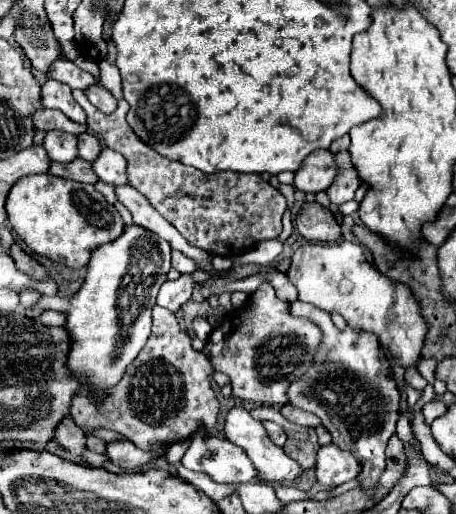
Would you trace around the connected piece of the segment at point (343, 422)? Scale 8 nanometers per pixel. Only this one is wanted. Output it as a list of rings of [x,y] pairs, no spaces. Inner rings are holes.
[[[292,303],[290,313],[312,319],[324,333],[320,349],[314,357],[314,367],[310,367],[310,371],[288,389],[290,403],[320,417],[322,425],[332,435],[332,443],[344,451],[352,451],[358,459],[362,467],[356,477],[360,483],[358,487],[366,491],[374,489],[386,469],[384,449],[388,439],[394,435],[400,409],[400,391],[388,379],[390,365],[378,353],[378,337],[374,333],[354,331],[350,327],[338,331],[326,311],[308,303]]]

